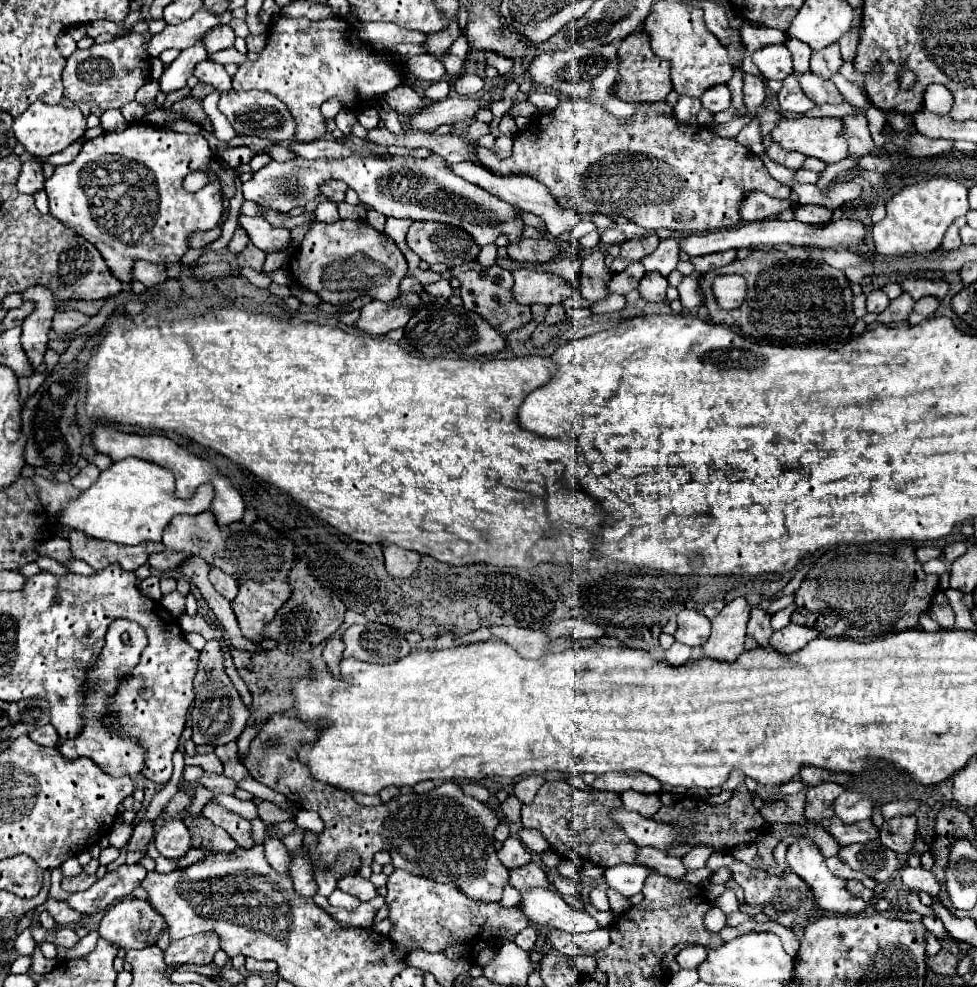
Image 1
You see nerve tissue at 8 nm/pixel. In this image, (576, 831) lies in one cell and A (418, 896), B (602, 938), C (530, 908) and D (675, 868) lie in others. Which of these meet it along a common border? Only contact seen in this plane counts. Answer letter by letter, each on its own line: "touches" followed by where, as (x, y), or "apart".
A: apart
B: apart
C: apart
D: touches (635, 855)

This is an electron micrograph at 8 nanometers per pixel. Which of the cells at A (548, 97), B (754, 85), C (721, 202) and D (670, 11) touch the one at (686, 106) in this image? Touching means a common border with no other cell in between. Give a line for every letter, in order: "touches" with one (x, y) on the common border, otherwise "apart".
A: apart
B: apart
C: touches (683, 122)
D: touches (689, 96)

